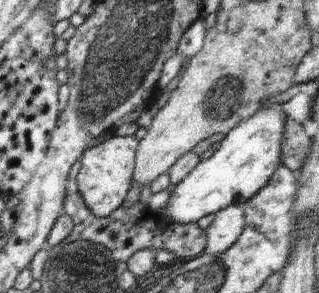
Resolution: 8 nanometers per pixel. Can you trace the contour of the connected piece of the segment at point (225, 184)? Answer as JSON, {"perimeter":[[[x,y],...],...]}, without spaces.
{"perimeter":[[[274,102],[266,108],[261,107],[250,120],[244,120],[236,128],[230,130],[226,138],[220,142],[220,148],[208,160],[200,160],[181,182],[173,186],[169,201],[164,206],[164,216],[178,224],[190,224],[209,214],[216,214],[228,208],[230,204],[244,206],[246,200],[250,200],[256,192],[260,192],[260,188],[264,188],[264,184],[272,178],[272,174],[276,172],[281,162],[284,124],[286,124],[284,118],[287,114],[282,106],[283,104]]]}

